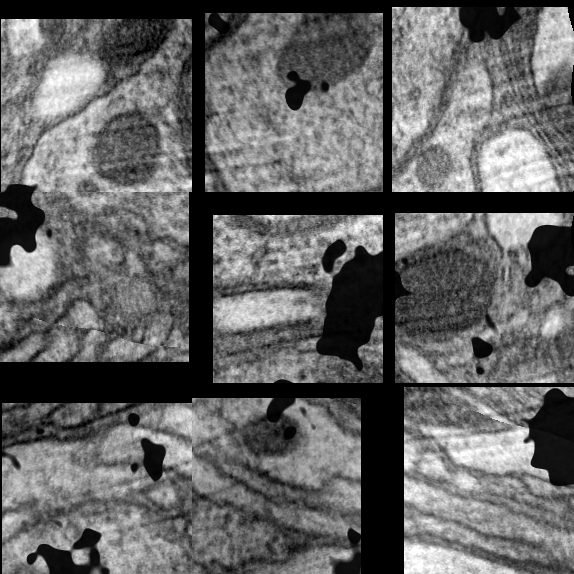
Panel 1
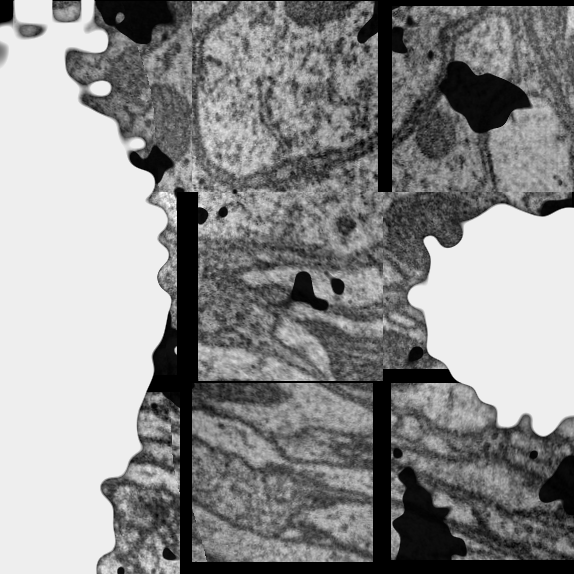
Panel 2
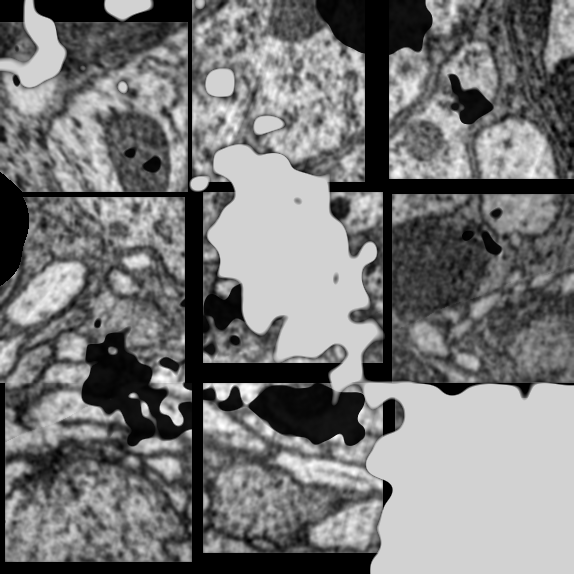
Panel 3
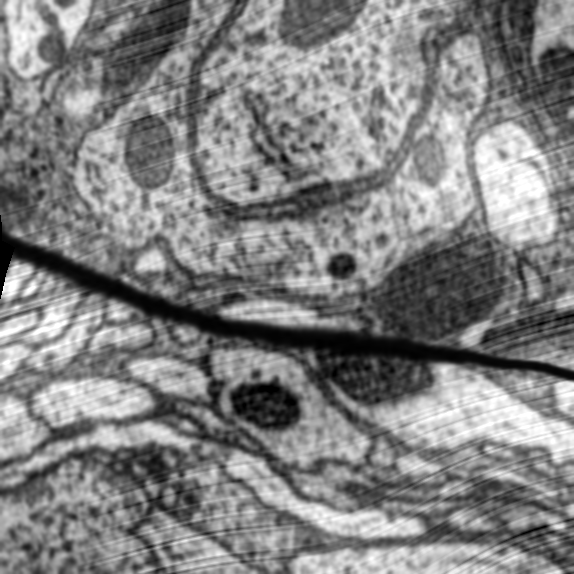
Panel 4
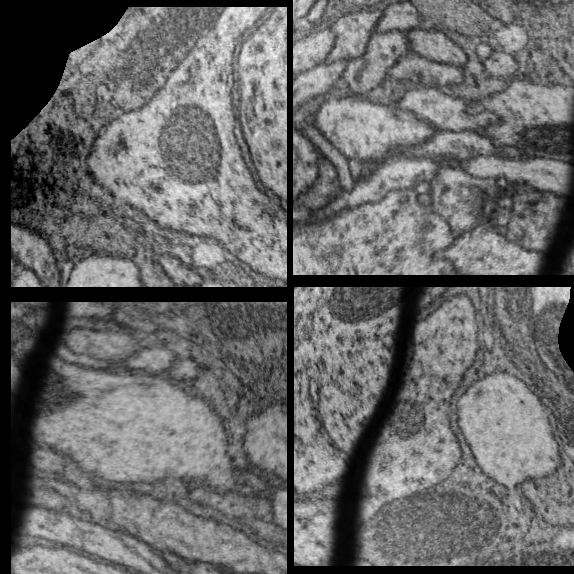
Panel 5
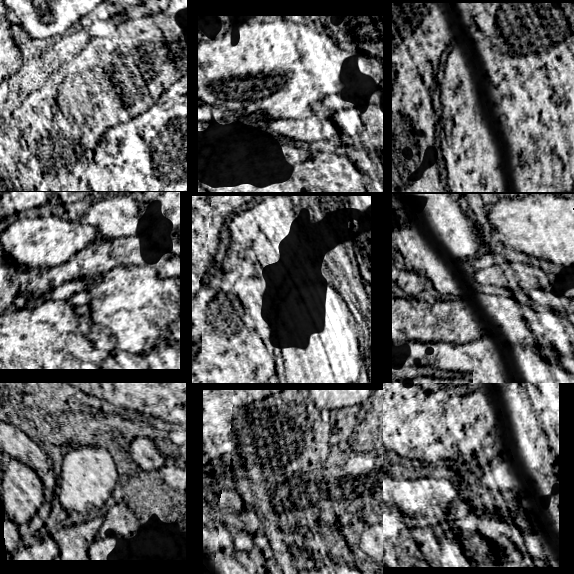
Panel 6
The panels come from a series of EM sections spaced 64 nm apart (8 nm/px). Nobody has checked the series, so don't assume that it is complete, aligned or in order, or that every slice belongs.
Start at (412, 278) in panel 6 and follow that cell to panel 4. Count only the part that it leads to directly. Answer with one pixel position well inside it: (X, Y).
(383, 454)

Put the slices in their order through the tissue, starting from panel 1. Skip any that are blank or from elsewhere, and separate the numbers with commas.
1, 3, 4, 2, 5, 6

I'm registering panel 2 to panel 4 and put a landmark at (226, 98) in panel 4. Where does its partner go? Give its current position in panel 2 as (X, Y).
(231, 73)

